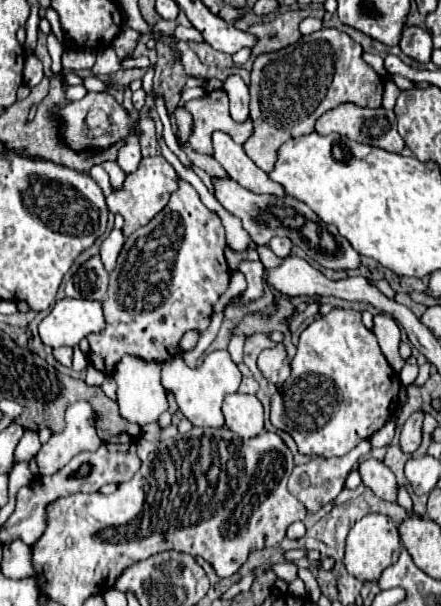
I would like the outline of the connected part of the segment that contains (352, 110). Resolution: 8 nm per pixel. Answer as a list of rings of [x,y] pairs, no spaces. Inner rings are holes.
[[[340,105],[340,107],[324,113],[316,121],[316,131],[320,135],[338,133],[338,135],[344,135],[352,141],[374,145],[374,147],[380,147],[380,149],[386,149],[386,151],[392,151],[392,153],[400,153],[404,149],[404,141],[396,131],[396,115],[394,115],[394,111],[388,111],[384,107],[362,109],[362,107],[356,107],[356,105]]]

